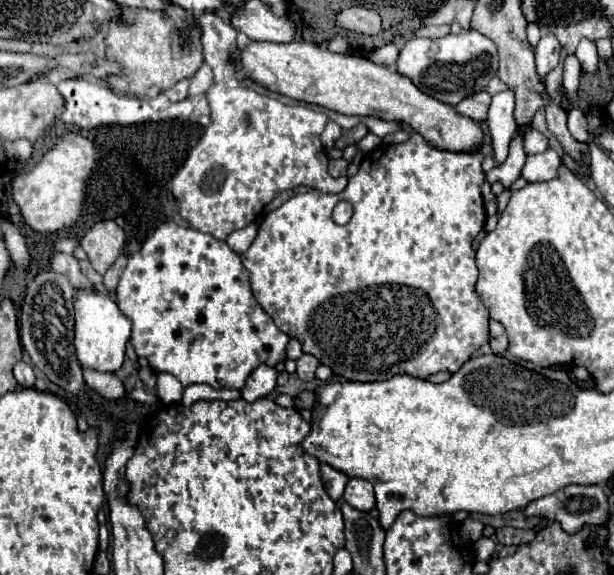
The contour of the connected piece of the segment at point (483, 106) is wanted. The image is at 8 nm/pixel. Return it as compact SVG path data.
M478 91L476 95L470 95L468 99L462 99L454 109L462 115L462 117L470 117L474 121L484 121L488 107L490 107L490 95L486 91Z

